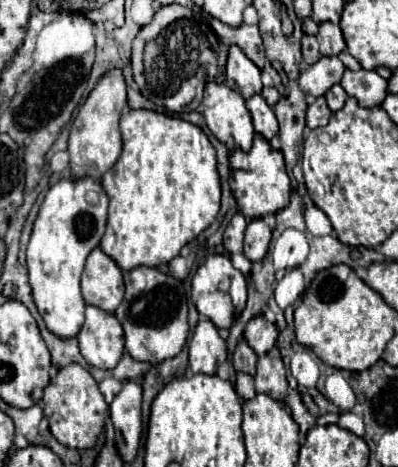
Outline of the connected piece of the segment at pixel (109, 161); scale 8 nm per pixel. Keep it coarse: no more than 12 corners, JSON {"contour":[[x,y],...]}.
{"contour":[[123,69],[97,81],[71,125],[73,177],[101,179],[123,149]]}

